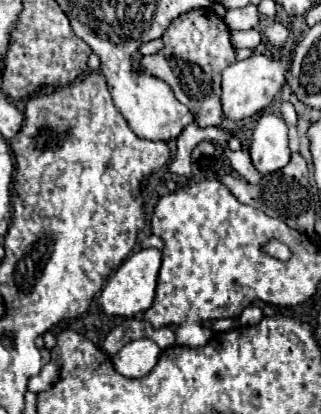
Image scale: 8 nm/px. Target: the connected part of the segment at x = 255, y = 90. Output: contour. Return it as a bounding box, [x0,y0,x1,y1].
[222,52,288,120]

